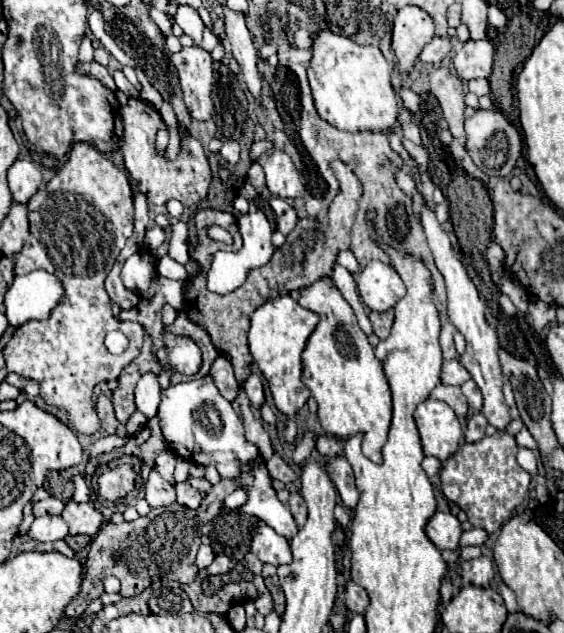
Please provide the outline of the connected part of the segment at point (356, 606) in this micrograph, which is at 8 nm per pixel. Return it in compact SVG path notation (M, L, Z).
M346 582L346 592L344 592L344 604L348 606L350 612L354 614L364 614L370 600L368 600L368 592L364 592L364 588L360 588L354 582Z

